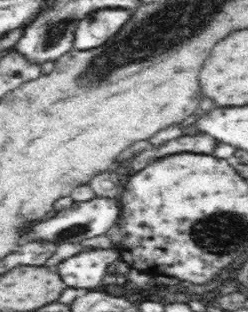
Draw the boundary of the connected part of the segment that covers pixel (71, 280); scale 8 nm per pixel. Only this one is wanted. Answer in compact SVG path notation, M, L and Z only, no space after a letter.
M114 247L110 249L88 249L63 260L57 266L57 272L63 281L80 292L100 289L107 267L120 258Z

